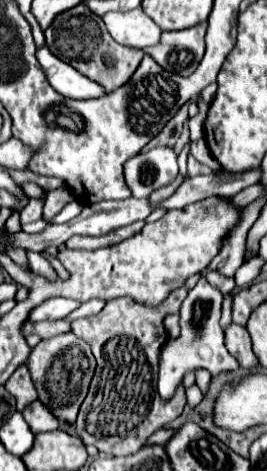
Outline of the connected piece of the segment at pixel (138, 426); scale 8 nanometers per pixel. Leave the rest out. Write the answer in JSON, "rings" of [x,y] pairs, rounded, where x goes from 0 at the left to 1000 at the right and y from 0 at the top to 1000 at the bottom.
{"rings":[[[757,580],[704,592],[689,609],[659,614],[592,652],[547,652],[487,631],[449,631],[434,639],[404,639],[360,669],[270,682],[270,707],[337,732],[345,754],[367,766],[330,843],[300,864],[285,894],[285,919],[315,945],[352,945],[397,966],[494,966],[562,932],[562,924],[644,898],[682,877],[697,860],[689,822],[674,822],[659,843],[637,851],[599,851],[599,839],[584,834],[592,754],[607,728],[629,720],[607,677],[629,665],[667,665],[689,631],[749,588]]]}

